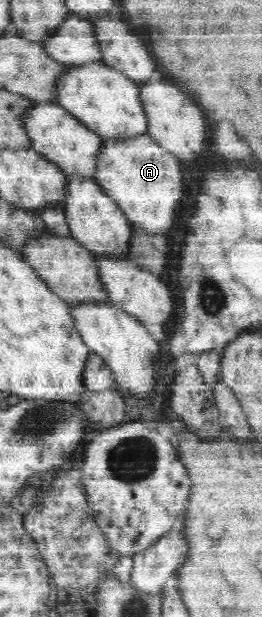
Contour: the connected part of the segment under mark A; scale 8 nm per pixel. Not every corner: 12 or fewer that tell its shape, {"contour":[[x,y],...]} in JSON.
{"contour":[[148,134],[104,140],[92,178],[131,223],[168,235],[180,160]]}

